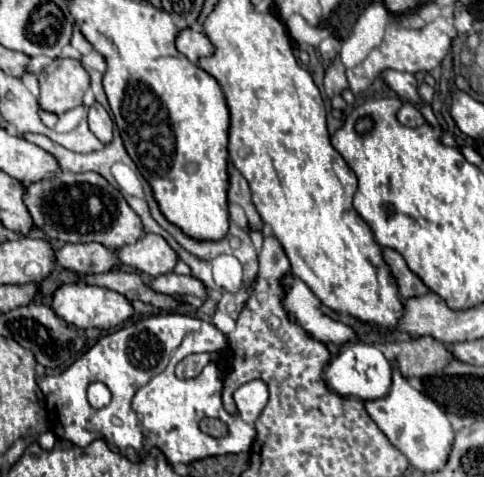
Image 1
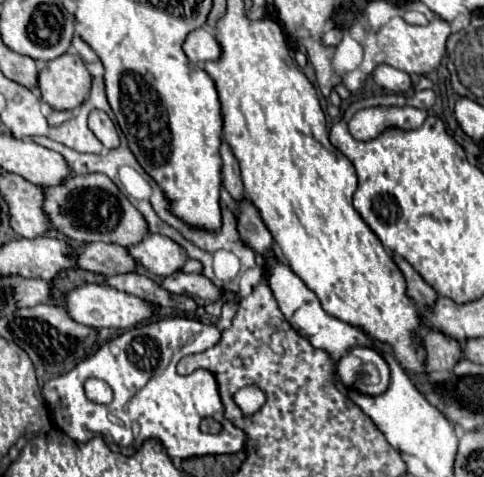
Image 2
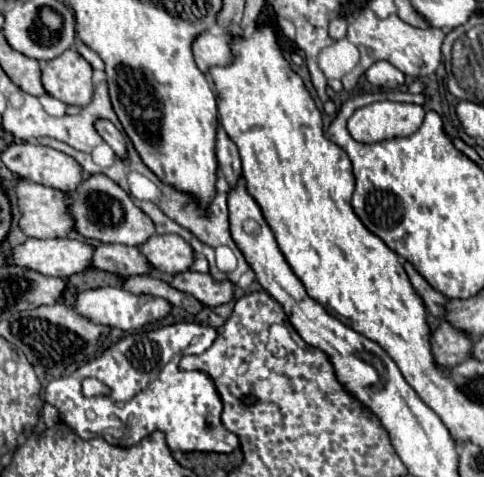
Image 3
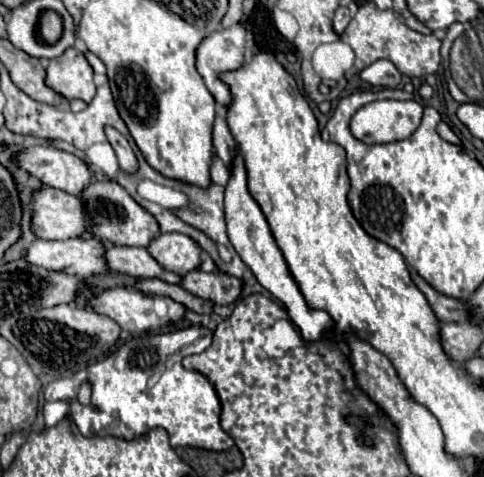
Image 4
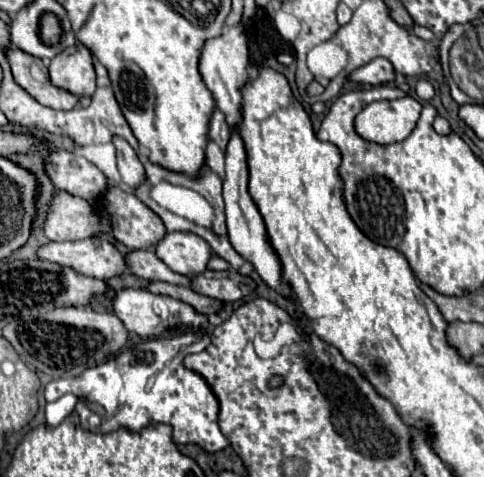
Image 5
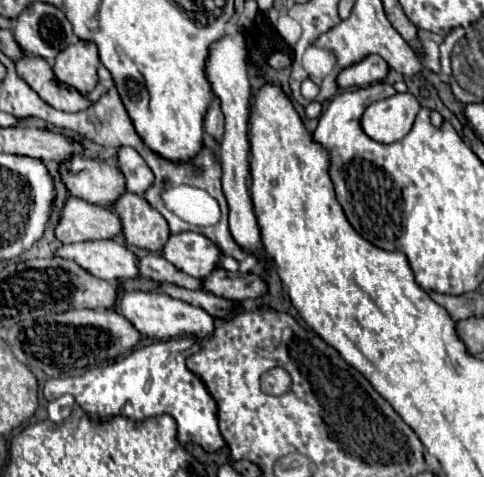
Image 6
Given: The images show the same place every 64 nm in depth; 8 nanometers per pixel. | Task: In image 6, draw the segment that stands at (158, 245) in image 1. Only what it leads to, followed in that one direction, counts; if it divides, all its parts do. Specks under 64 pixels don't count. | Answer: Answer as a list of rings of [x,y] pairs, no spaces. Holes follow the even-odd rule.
[[[180,232],[170,236],[162,256],[182,272],[194,278],[206,278],[212,270],[216,270],[222,250],[204,234]]]

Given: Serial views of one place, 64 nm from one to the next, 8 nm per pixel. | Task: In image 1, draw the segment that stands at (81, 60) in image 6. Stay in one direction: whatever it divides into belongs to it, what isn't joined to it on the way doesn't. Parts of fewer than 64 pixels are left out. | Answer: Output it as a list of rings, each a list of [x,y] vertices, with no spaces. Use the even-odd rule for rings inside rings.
[[[74,58],[52,60],[38,76],[42,110],[64,114],[70,108],[82,106],[84,92],[90,88],[90,76]]]

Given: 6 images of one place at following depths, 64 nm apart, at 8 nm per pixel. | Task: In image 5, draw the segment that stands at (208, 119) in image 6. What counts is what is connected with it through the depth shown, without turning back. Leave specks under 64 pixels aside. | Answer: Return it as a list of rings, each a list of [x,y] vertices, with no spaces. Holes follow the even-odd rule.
[[[218,108],[212,112],[208,136],[210,136],[210,140],[214,140],[222,150],[226,148],[226,144],[228,144],[228,124],[226,124],[226,120],[224,120],[224,114],[222,114]]]

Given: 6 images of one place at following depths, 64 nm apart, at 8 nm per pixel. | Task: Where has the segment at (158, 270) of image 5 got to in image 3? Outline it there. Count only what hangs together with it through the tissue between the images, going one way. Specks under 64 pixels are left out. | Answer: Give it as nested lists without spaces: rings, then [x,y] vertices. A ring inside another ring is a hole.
[[[98,244],[94,252],[94,268],[128,278],[136,274],[148,274],[152,270],[152,264],[136,246]]]

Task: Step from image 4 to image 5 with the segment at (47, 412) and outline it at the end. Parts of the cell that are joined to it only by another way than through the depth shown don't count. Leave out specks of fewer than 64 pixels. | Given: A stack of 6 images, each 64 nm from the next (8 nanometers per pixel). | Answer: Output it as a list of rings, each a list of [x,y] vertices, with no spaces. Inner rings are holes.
[[[64,394],[56,402],[46,404],[46,422],[52,426],[60,424],[74,410],[74,404],[76,404],[76,396],[68,396],[68,394]]]

